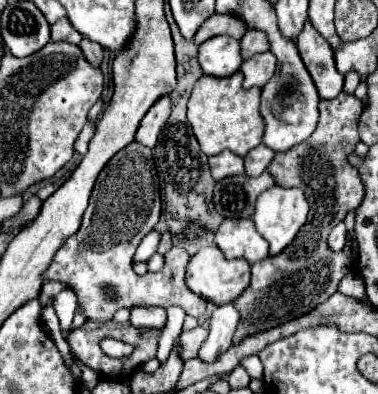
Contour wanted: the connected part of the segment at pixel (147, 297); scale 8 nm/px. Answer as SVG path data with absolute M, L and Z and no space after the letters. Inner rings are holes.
M130 143L118 155L106 163L94 185L88 209L82 215L80 231L72 235L54 255L54 261L44 271L46 281L60 281L76 293L78 307L86 321L106 323L112 315L126 307L182 307L188 315L200 317L206 311L206 301L194 295L186 283L186 263L190 259L188 251L182 247L172 247L164 255L164 267L158 273L136 275L132 271L132 257L136 247L150 233L160 217L160 193L158 193L158 173L152 161L152 151L138 143ZM102 285L112 285L118 293L118 301L104 303Z

